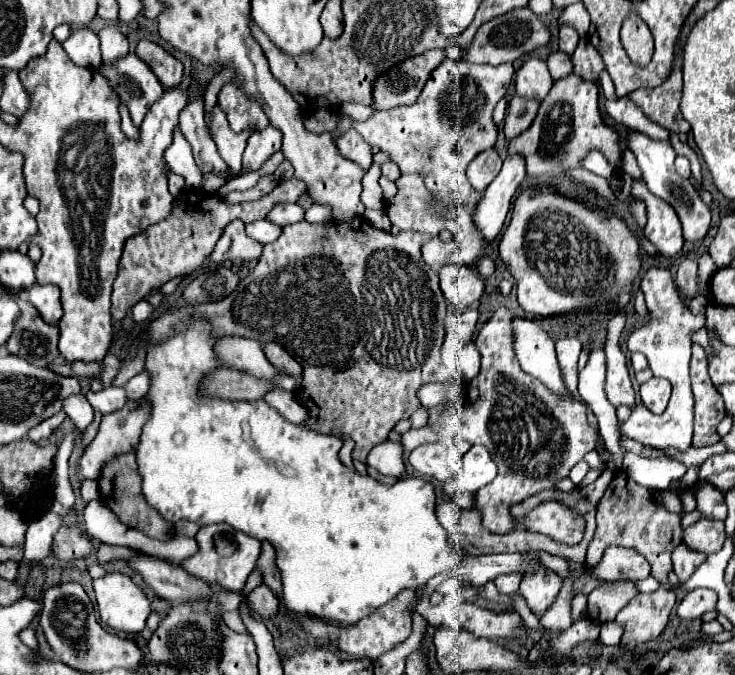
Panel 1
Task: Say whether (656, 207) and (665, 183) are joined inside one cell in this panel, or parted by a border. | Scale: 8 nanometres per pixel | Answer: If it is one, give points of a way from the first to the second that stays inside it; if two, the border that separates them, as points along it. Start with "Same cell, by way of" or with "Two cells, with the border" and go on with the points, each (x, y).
Two cells, with the border (642, 179), (652, 194), (668, 202), (676, 211), (680, 219), (685, 241)

